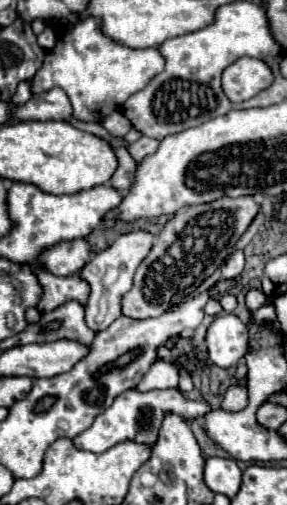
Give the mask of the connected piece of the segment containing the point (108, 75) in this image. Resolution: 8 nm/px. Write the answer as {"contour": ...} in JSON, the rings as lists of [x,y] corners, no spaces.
{"contour":[[[86,17],[46,53],[46,61],[32,81],[32,93],[42,95],[56,85],[70,97],[72,113],[78,121],[102,123],[102,119],[106,119],[116,107],[122,107],[130,95],[142,91],[154,75],[162,73],[164,63],[166,61],[158,49],[126,47],[104,35],[98,17]]]}

